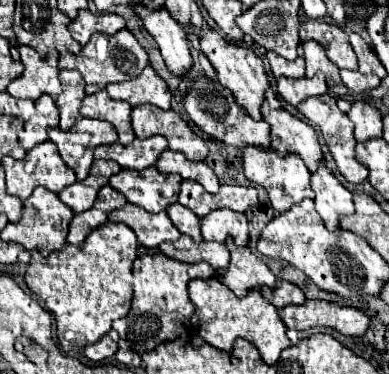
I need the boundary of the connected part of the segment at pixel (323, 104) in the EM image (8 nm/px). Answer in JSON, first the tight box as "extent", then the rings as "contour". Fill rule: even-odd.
{"extent":[297,95,369,185],"contour":[[[331,95],[309,97],[309,99],[305,99],[301,105],[297,105],[297,111],[323,133],[325,143],[327,143],[327,147],[329,147],[329,151],[331,151],[331,155],[333,155],[333,159],[335,159],[341,175],[343,175],[349,183],[355,183],[355,185],[357,185],[357,183],[363,183],[363,181],[367,179],[369,171],[355,159],[355,145],[357,145],[357,141],[355,141],[355,137],[353,137],[353,123],[349,121],[349,117],[347,117],[345,113],[339,111],[339,107],[337,107],[337,103],[335,103],[335,97],[331,97]]]}

